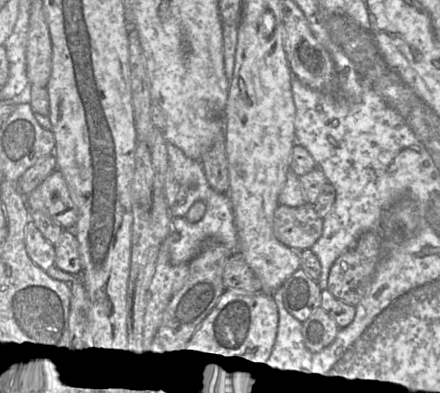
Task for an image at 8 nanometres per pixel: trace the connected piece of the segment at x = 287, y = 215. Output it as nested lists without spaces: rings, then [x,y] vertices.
[[[312,204],[292,207],[279,205],[274,212],[273,232],[284,245],[301,252],[311,248],[323,232],[323,218],[316,212]]]

